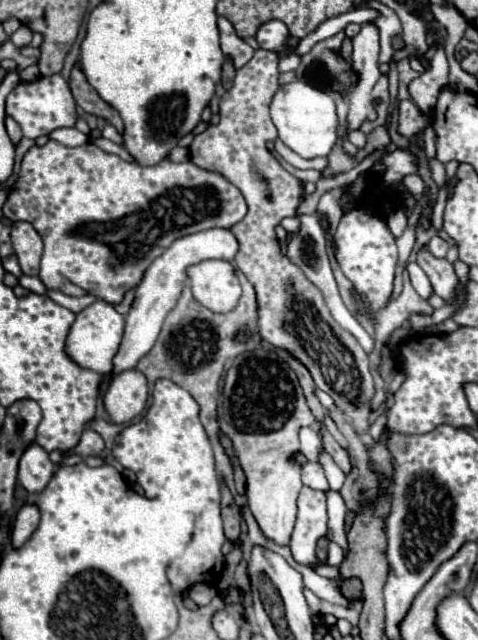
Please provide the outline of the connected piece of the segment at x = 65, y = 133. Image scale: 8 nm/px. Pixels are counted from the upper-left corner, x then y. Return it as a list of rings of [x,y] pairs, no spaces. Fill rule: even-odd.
[[[58,128],[58,130],[54,130],[48,138],[50,138],[50,140],[56,140],[56,142],[60,142],[60,144],[64,144],[64,146],[70,146],[70,148],[82,146],[82,144],[88,142],[88,136],[82,134],[82,132],[78,132],[76,128]]]

